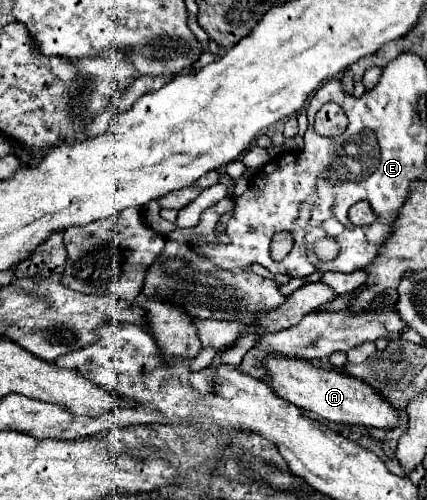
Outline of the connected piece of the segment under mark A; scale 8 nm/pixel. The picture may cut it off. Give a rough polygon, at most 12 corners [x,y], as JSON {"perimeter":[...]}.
{"perimeter":[[266,358],[270,386],[322,420],[396,428],[368,382]]}

